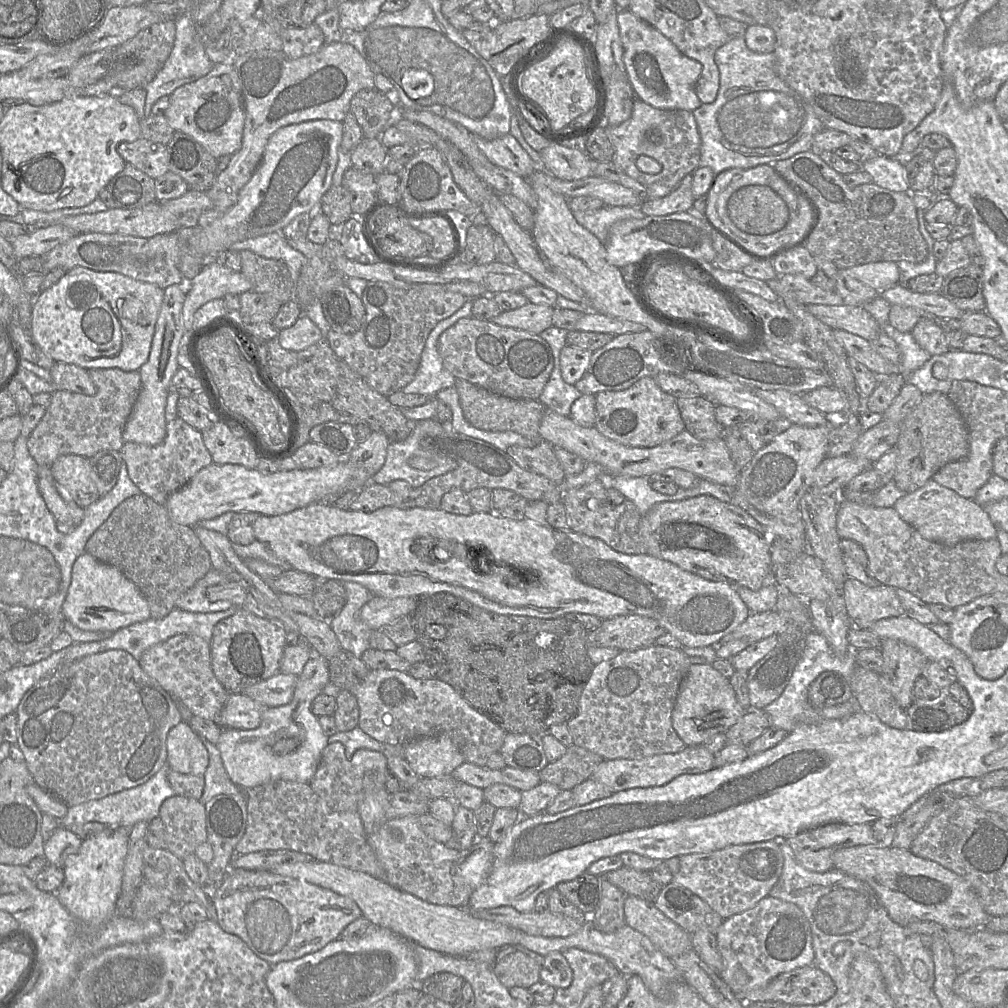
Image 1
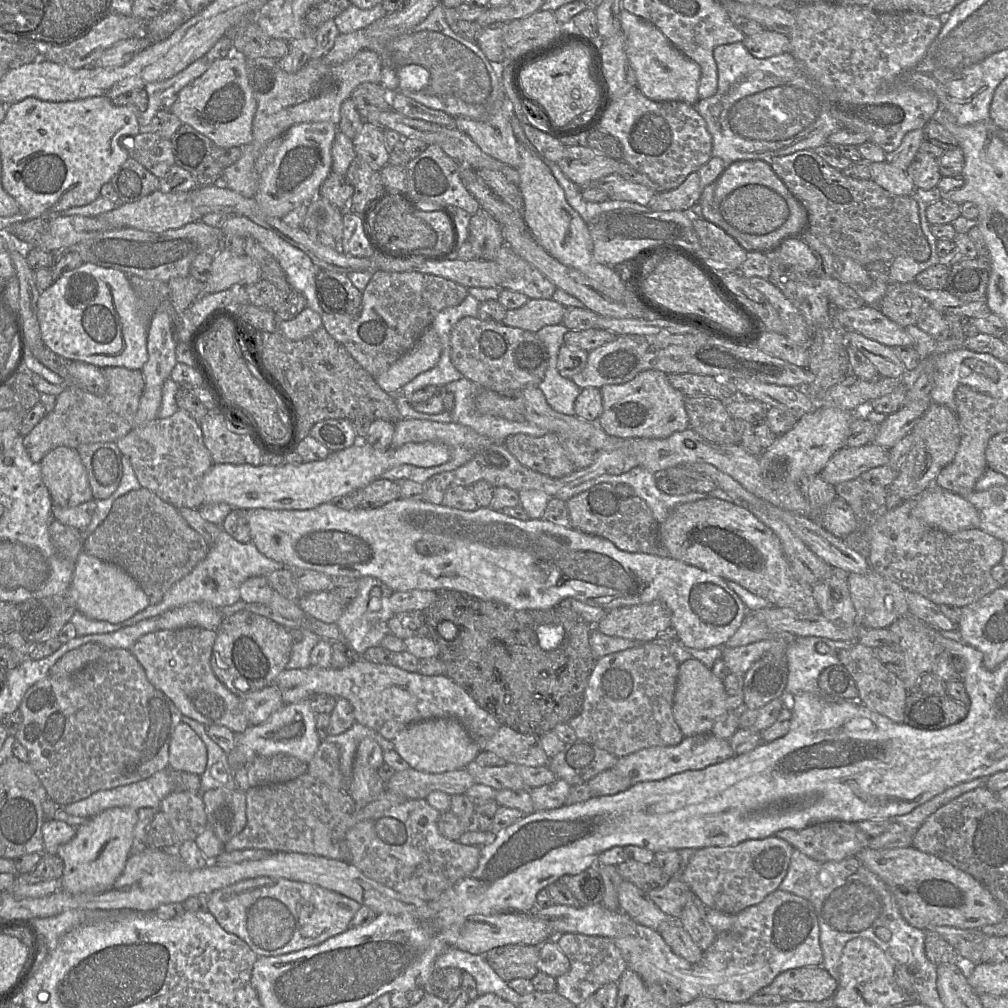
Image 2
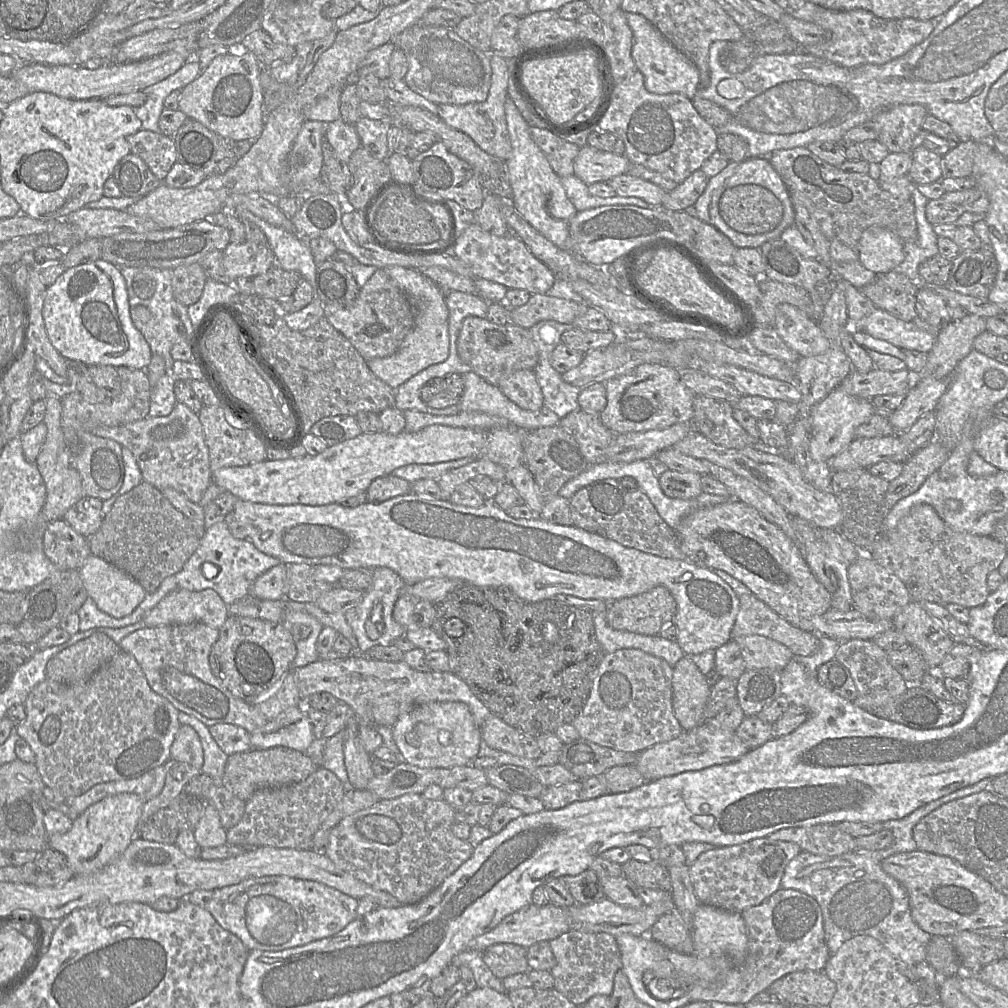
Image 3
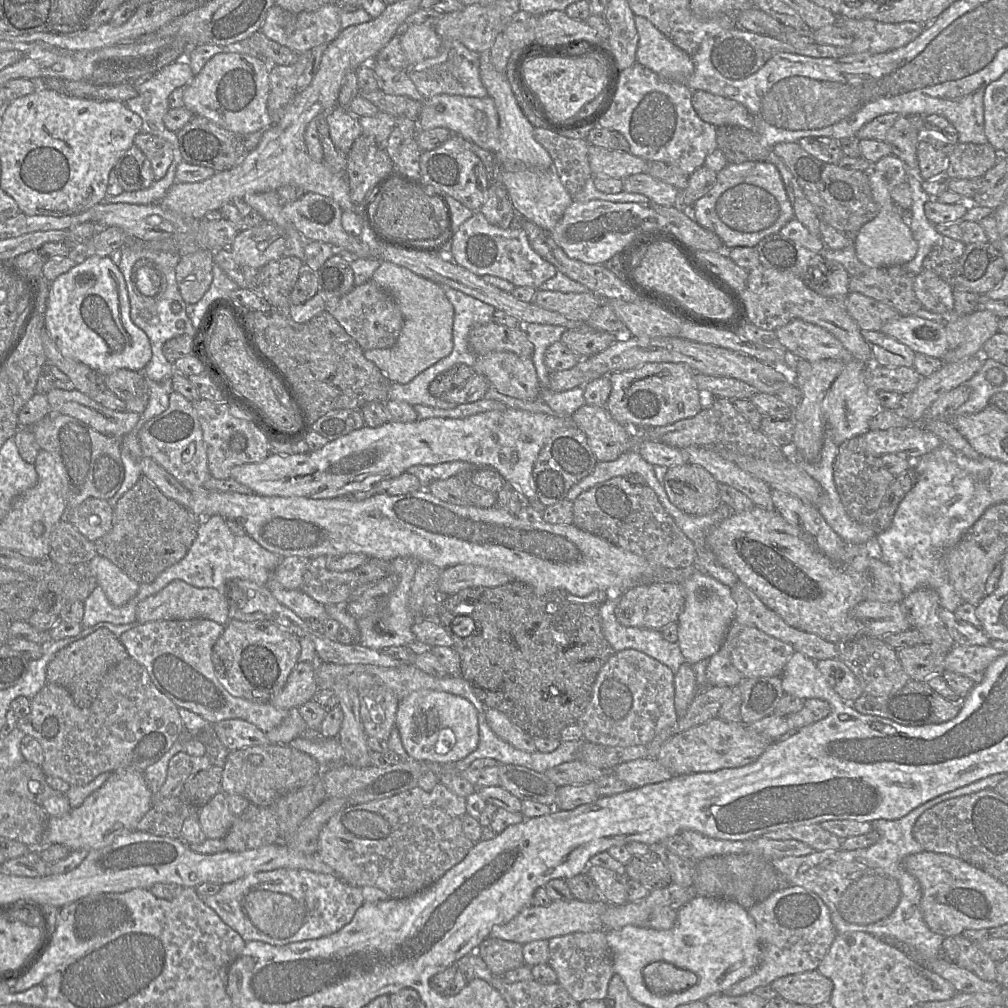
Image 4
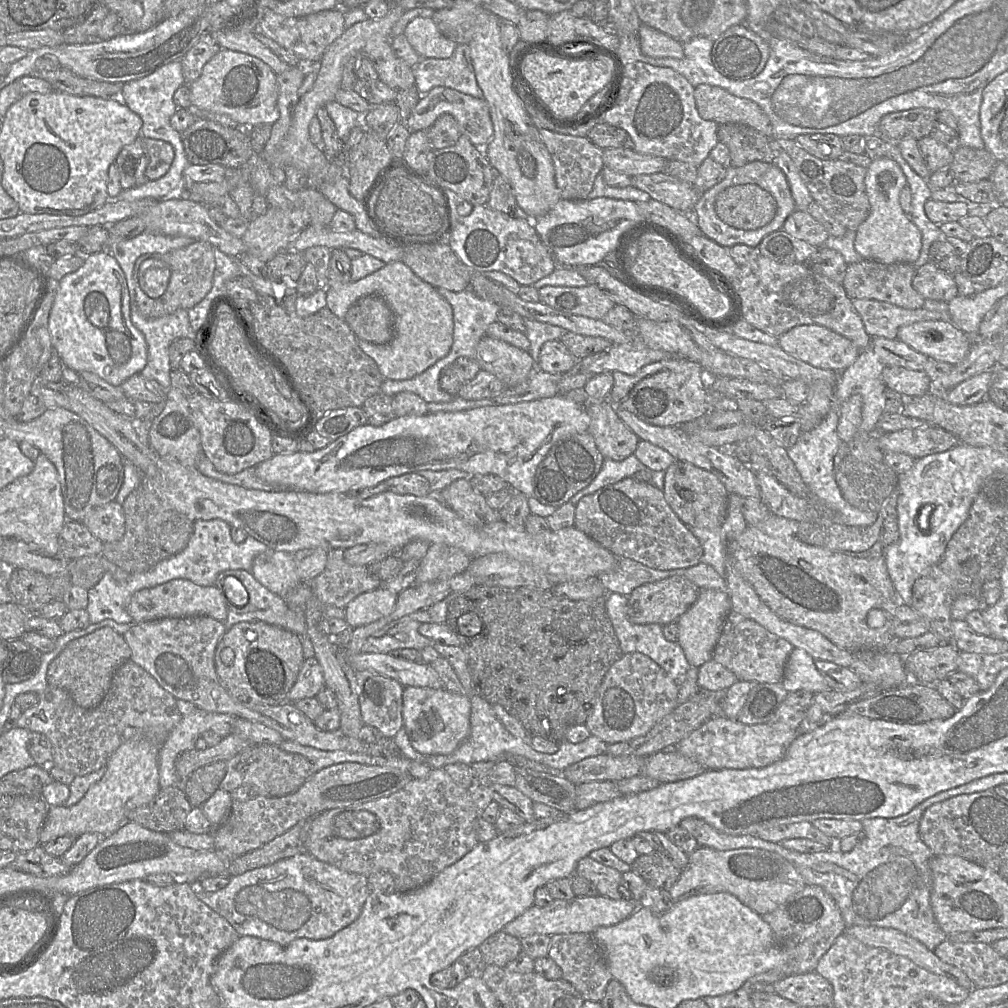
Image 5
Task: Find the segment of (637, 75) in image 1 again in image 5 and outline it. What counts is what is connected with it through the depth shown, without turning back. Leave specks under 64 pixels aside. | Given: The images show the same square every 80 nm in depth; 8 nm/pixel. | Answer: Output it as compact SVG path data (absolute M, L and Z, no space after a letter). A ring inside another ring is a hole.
M641 23L639 40L641 52L646 56L676 59L684 57L682 43L647 24Z

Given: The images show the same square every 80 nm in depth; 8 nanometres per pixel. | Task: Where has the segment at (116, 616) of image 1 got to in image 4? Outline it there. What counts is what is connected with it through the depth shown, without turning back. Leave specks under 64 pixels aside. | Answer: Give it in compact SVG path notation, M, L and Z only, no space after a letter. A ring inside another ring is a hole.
M97 554L88 565L113 605L123 606L137 594L140 584L106 557Z

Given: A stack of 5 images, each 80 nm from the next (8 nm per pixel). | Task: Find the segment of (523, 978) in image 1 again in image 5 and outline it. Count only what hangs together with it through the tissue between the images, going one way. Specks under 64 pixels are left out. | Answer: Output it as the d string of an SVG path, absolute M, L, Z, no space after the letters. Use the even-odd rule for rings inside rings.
M502 930L489 936L478 947L486 965L505 967L522 951L520 939Z

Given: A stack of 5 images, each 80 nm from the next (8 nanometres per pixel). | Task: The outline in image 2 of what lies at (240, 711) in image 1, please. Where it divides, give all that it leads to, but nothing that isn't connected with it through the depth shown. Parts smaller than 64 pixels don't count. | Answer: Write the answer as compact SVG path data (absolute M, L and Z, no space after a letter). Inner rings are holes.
M275 684L251 693L241 701L242 710L252 726L264 723L284 706L281 691Z

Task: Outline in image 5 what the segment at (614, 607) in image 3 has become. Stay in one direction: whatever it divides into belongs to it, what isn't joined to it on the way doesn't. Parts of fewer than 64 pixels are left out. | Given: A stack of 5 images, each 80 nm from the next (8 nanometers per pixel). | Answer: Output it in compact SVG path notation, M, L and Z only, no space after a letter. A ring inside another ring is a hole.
M682 576L641 585L628 596L627 616L631 623L646 625L660 624L665 626L677 620L695 603L700 589Z

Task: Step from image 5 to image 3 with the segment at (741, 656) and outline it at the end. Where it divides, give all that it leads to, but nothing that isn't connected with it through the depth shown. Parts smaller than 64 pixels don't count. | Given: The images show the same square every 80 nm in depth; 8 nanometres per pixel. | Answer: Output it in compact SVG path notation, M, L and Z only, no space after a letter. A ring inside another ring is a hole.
M740 636L733 640L740 647L746 670L769 668L782 671L793 659L788 647L764 636Z

